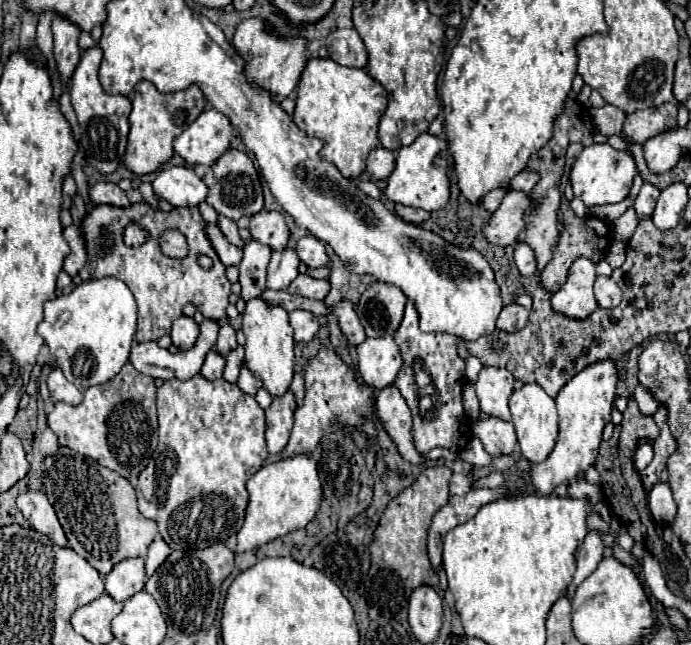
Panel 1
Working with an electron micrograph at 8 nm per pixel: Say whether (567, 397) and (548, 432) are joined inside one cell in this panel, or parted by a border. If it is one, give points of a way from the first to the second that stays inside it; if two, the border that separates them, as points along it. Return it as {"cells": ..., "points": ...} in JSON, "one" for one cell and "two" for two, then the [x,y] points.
{"cells":"two","points":[[532,464],[544,462],[550,455],[550,452],[554,450],[554,446],[556,446],[559,434],[559,416],[554,399]]}

